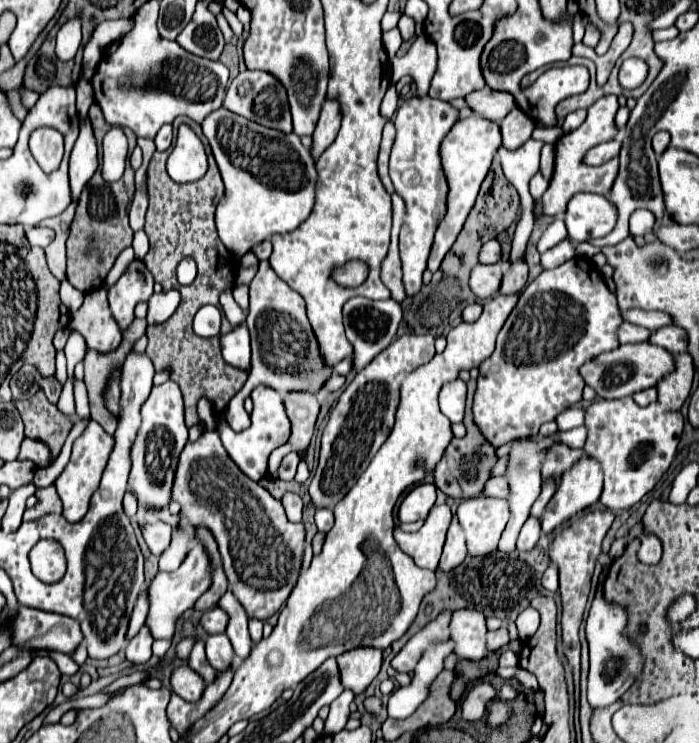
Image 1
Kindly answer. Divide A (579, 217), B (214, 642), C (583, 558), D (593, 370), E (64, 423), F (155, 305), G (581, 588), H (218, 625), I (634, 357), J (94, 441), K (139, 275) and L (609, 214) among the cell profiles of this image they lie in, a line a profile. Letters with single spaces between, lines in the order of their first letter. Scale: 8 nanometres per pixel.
A L
B
C G
D I
E
F
H
J
K

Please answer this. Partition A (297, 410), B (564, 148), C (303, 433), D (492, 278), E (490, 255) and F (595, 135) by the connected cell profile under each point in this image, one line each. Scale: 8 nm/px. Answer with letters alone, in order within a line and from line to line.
A C
B F
D
E

